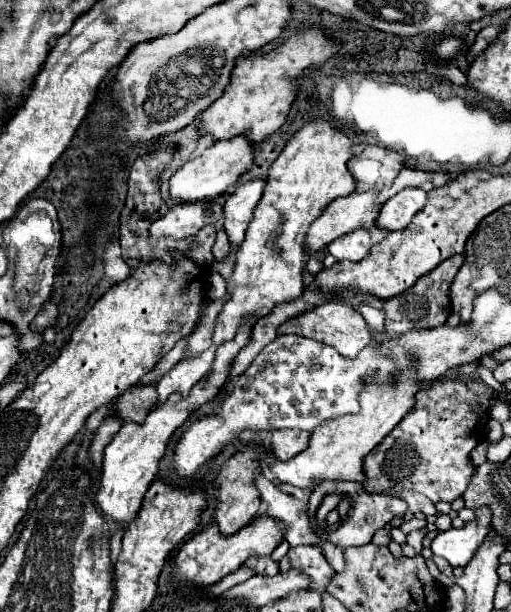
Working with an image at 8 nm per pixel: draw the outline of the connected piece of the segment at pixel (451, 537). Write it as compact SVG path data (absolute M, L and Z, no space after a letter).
M477 509L477 519L465 523L461 529L441 531L433 543L433 555L439 555L451 563L451 567L467 567L473 559L473 553L479 549L481 541L485 541L491 529L491 513L489 509Z

